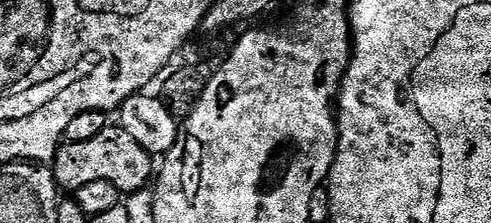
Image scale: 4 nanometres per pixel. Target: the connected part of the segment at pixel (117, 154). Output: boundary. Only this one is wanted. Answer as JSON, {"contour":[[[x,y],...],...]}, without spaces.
{"contour":[[[108,128],[102,130],[97,136],[93,136],[93,140],[64,141],[56,149],[53,159],[55,185],[64,191],[74,192],[80,190],[85,184],[93,184],[93,180],[109,180],[109,184],[113,184],[119,189],[120,195],[136,194],[139,190],[148,189],[149,183],[152,181],[153,166],[151,170],[151,162],[153,162],[152,155],[148,154],[145,148],[141,148],[141,144],[137,144],[137,140],[133,140],[133,136],[129,136],[129,132],[125,132],[122,128]]]}

